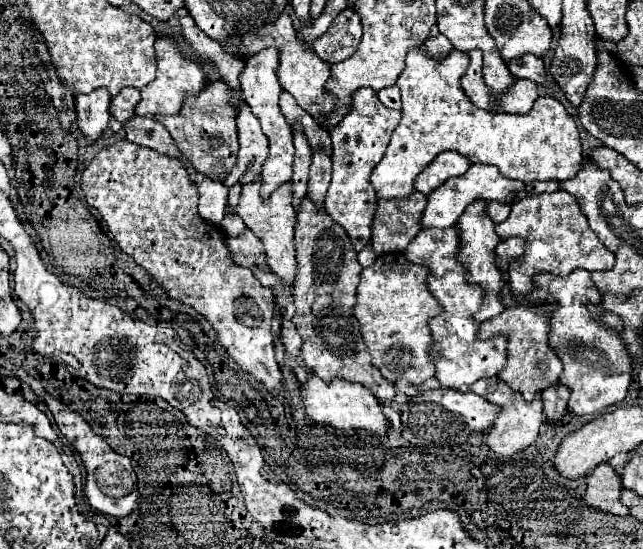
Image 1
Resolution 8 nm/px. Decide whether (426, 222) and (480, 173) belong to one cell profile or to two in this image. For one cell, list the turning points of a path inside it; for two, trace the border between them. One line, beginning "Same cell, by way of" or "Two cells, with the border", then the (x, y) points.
Same cell, by way of (431, 209), (453, 209)

